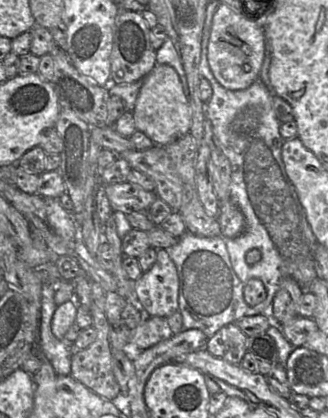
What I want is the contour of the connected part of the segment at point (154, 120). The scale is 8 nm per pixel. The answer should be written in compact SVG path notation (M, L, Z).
M156 64L143 79L133 109L136 130L147 135L155 145L169 144L190 132L191 109L177 71L168 64Z

